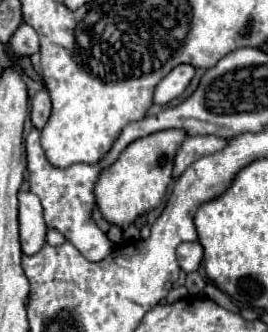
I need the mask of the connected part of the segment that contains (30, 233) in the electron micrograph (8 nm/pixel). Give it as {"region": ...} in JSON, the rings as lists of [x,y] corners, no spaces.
{"region":[[[30,191],[18,193],[18,223],[20,223],[20,243],[24,255],[34,255],[46,243],[46,223],[42,217],[40,199]]]}

